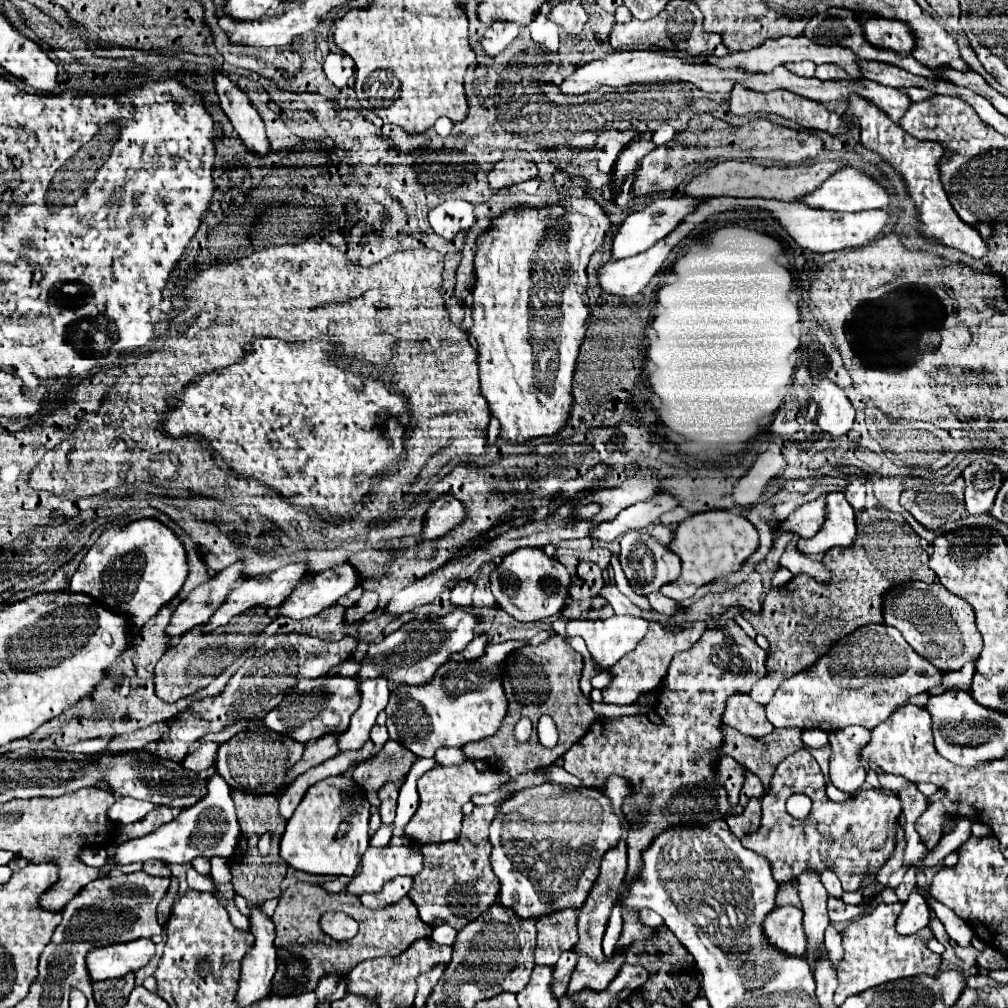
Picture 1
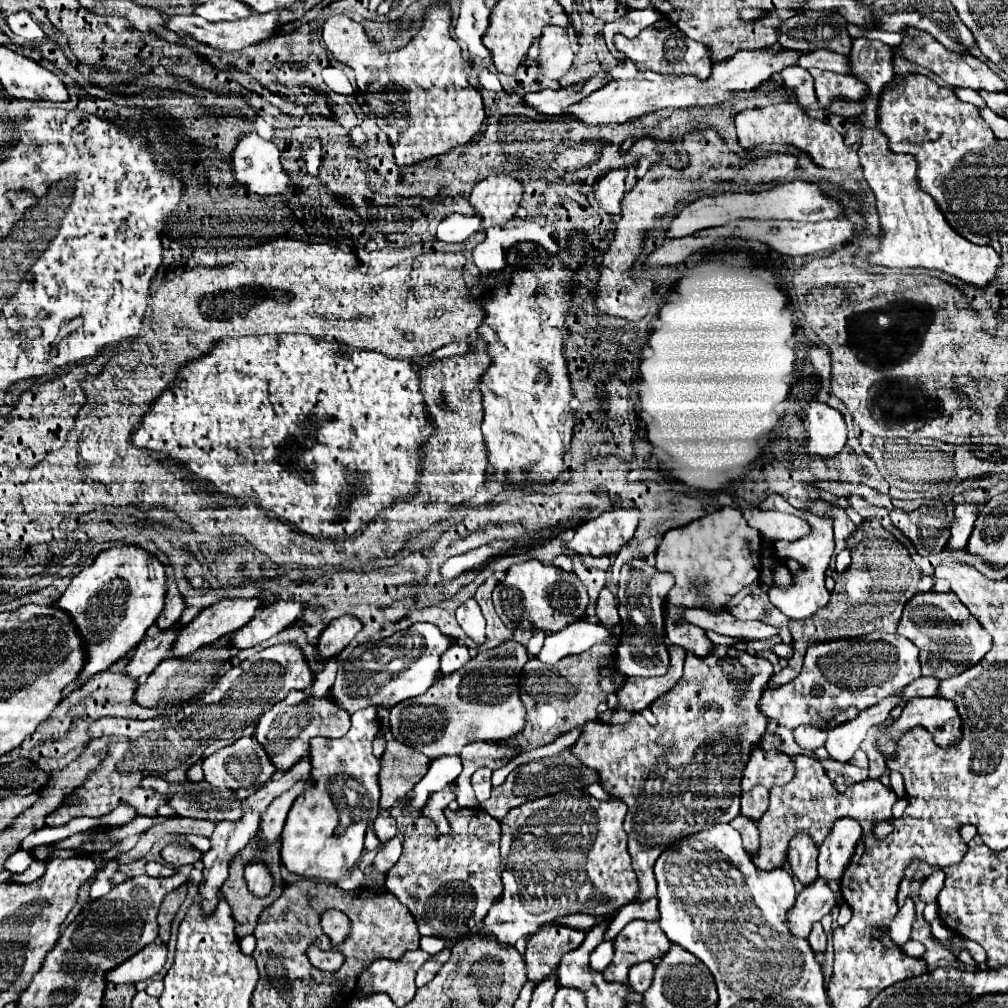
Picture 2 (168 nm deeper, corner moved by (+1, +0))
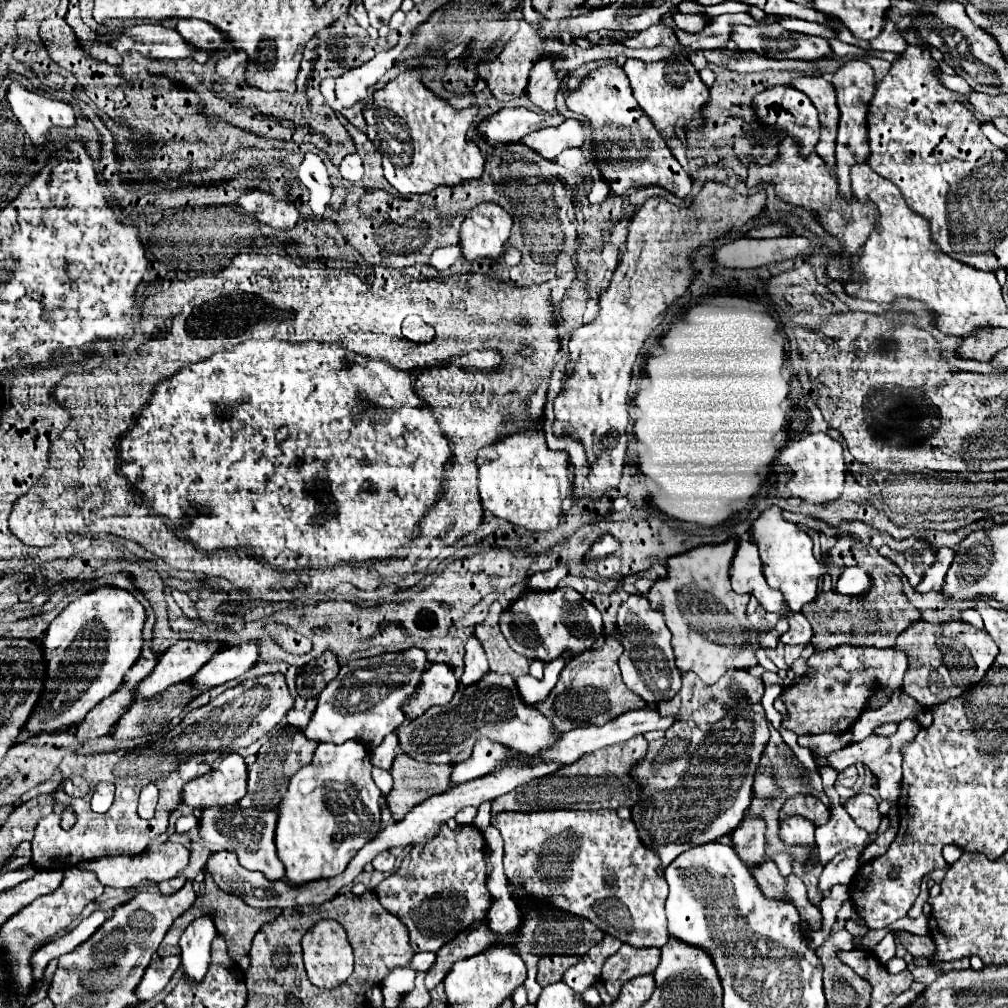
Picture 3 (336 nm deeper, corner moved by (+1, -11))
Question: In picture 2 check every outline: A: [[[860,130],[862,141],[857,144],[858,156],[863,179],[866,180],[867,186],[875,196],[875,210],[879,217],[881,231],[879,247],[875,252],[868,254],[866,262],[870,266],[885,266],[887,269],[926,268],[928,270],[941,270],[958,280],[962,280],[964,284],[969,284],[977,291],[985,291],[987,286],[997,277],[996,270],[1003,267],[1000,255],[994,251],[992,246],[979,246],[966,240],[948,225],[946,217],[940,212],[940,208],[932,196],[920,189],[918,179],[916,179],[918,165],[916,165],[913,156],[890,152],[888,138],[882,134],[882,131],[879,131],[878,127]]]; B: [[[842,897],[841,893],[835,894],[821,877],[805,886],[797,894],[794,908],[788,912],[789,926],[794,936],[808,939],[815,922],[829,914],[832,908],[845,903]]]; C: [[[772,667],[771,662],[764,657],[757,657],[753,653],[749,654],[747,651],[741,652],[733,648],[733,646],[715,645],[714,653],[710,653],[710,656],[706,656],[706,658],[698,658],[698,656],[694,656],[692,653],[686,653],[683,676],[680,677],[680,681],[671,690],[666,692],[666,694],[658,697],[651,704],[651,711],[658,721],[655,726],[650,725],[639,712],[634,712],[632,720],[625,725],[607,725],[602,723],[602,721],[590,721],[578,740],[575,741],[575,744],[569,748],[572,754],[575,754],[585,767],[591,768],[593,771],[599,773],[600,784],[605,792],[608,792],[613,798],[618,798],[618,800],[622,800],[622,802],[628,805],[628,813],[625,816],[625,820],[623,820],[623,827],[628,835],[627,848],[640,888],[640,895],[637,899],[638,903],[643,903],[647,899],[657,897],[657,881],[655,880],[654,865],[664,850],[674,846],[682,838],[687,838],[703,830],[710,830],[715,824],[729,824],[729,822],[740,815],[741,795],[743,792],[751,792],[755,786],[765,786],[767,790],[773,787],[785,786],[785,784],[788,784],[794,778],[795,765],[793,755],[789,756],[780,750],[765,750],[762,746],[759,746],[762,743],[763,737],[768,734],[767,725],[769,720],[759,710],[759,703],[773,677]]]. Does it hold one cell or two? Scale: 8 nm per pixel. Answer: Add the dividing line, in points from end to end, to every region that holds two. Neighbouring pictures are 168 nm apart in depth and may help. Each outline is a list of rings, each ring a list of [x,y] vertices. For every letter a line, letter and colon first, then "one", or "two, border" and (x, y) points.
A: one
B: one
C: two, border (758, 745), (751, 751), (742, 772), (740, 787), (743, 791)

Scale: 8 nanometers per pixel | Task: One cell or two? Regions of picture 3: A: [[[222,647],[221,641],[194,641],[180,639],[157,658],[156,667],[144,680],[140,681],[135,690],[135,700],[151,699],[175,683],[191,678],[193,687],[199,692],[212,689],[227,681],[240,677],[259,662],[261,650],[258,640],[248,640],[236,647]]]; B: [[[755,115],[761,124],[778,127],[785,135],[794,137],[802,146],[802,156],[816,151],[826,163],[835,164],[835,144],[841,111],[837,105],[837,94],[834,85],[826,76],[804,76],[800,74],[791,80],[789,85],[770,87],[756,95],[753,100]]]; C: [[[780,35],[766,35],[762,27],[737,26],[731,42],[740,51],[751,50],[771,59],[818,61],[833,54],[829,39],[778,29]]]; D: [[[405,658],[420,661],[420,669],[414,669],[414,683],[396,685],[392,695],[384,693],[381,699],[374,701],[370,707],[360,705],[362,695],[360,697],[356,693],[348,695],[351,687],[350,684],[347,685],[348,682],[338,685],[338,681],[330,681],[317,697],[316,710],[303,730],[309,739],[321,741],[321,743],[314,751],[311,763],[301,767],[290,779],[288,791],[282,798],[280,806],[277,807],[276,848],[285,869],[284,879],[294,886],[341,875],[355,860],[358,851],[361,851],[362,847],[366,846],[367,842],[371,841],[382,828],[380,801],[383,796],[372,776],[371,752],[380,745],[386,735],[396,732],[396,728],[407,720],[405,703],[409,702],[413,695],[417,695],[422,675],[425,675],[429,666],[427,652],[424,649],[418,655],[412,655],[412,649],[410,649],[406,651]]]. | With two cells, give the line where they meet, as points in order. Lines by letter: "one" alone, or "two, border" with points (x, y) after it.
A: two, border (220, 650), (205, 663), (191, 678)
B: two, border (789, 83), (810, 99), (817, 112), (820, 132), (814, 150)
C: one
D: two, border (321, 742), (339, 744), (349, 738), (354, 738), (363, 743), (370, 752)

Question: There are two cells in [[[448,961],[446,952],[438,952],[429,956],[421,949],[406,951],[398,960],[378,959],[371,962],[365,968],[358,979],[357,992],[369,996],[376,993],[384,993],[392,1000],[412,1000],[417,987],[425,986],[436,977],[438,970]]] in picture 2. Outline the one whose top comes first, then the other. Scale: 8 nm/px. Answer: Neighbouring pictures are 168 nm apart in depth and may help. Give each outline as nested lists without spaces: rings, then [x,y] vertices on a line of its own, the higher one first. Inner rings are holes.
[[[421,949],[406,951],[398,960],[378,959],[371,962],[365,968],[358,979],[357,992],[369,996],[376,993],[384,993],[392,1000],[412,1000],[417,991],[415,979],[418,969],[428,960],[429,955]]]
[[[438,952],[429,956],[428,960],[424,962],[423,966],[418,969],[415,986],[422,987],[436,977],[438,970],[448,961],[448,954],[446,952]]]

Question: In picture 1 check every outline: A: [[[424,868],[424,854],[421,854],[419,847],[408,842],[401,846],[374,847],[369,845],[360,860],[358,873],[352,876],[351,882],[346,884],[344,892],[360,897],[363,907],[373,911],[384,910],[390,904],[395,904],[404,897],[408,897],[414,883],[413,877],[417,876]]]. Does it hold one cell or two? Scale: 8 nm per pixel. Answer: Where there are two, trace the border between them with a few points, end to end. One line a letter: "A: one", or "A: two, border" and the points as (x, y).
A: two, border (412, 877), (410, 875), (396, 876), (391, 878), (378, 891), (365, 893), (360, 897)

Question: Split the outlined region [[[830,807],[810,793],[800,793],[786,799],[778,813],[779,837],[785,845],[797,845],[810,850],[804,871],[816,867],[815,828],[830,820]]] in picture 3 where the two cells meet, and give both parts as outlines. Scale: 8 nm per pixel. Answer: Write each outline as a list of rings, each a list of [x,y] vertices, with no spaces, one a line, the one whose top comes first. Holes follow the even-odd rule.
[[[800,793],[786,799],[786,803],[779,810],[778,822],[785,822],[785,819],[789,817],[799,816],[810,821],[814,828],[817,828],[830,820],[830,814],[830,807],[820,801],[818,797],[810,795],[810,793]]]
[[[799,816],[789,817],[785,822],[779,822],[779,837],[787,846],[797,845],[810,850],[810,859],[804,865],[804,871],[811,872],[816,867],[817,846],[813,823]]]

